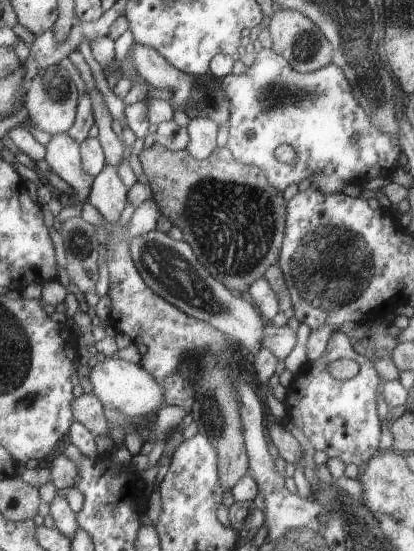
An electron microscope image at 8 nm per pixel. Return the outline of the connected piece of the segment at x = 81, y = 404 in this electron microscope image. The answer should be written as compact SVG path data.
M93 393L83 394L71 402L75 421L83 424L94 436L110 436L105 408Z

